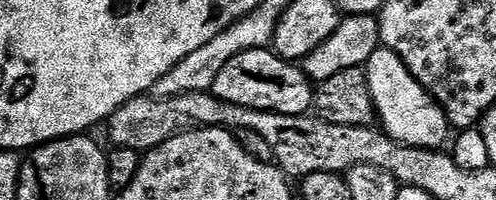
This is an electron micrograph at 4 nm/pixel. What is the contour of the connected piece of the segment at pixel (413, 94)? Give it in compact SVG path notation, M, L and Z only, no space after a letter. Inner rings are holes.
M383 48L376 50L374 56L370 56L366 73L372 104L384 133L396 142L423 150L443 147L449 141L450 127L443 108L424 91L418 80L414 80L414 76L410 76L399 56Z

